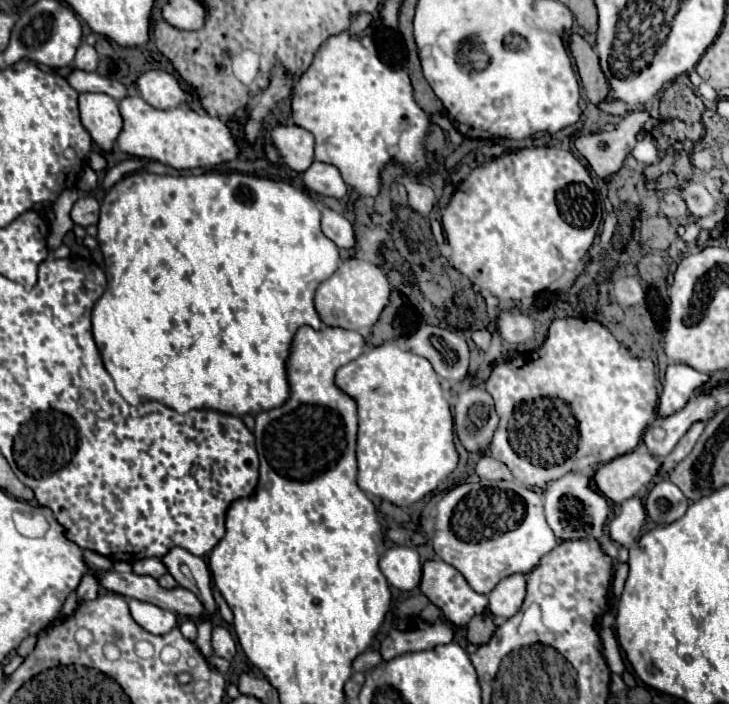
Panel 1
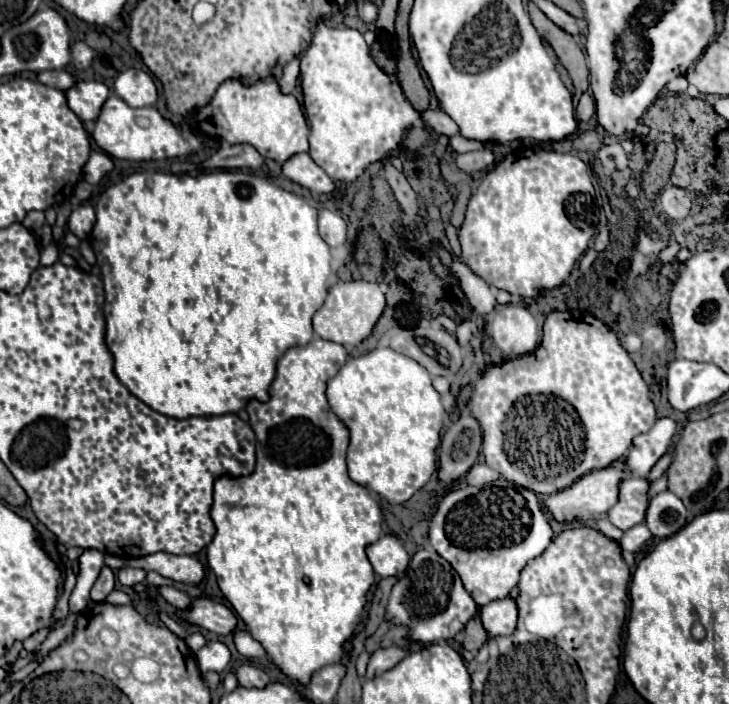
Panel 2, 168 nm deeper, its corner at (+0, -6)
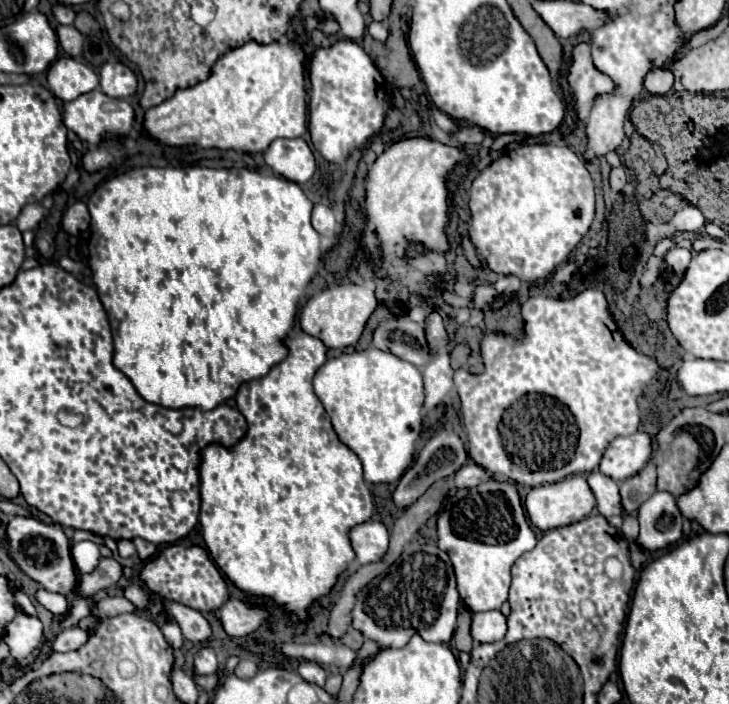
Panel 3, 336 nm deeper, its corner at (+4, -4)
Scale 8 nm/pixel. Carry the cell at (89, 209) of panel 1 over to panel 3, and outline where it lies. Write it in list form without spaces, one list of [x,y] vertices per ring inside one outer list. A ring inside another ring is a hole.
[[[76,201],[74,205],[70,205],[64,213],[62,219],[62,227],[70,233],[70,235],[80,235],[82,231],[86,231],[90,225],[90,217],[88,217],[88,207],[82,201]]]

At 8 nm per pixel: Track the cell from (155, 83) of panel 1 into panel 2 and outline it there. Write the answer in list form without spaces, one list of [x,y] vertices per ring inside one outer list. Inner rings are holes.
[[[124,69],[114,81],[114,93],[130,107],[148,107],[158,99],[152,77],[142,69]]]

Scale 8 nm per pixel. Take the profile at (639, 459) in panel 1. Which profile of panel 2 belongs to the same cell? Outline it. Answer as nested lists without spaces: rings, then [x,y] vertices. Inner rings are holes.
[[[620,459],[616,465],[606,467],[606,469],[598,469],[598,471],[590,471],[588,475],[580,477],[576,483],[572,483],[572,487],[556,491],[552,495],[548,495],[544,499],[544,507],[548,513],[552,513],[552,517],[558,523],[570,523],[570,521],[590,521],[596,519],[600,515],[604,515],[610,507],[616,505],[616,495],[618,495],[618,485],[620,479],[630,477],[628,471],[624,471],[624,459]]]

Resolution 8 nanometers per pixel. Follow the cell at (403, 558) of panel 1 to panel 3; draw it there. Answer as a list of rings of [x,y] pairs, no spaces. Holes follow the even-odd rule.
[[[366,521],[350,531],[350,541],[356,551],[356,561],[360,565],[368,565],[384,559],[390,543],[390,533],[380,521]]]

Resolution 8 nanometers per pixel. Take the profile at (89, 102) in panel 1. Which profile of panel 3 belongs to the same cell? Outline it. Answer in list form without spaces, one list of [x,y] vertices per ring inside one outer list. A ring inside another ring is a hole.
[[[72,57],[56,59],[48,71],[48,89],[54,93],[56,99],[64,103],[94,91],[98,85],[98,75]]]

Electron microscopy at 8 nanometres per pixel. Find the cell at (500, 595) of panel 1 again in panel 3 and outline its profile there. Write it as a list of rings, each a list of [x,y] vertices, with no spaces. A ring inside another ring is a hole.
[[[482,611],[472,617],[472,637],[476,643],[492,643],[506,635],[506,617],[500,611]]]

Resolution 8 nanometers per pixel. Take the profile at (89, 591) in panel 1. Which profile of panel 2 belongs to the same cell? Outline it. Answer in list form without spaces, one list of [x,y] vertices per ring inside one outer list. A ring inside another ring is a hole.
[[[104,565],[98,581],[94,583],[94,587],[92,587],[92,591],[90,591],[90,599],[92,599],[92,601],[104,601],[106,595],[114,589],[114,581],[116,581],[116,579],[114,579],[114,571]]]

